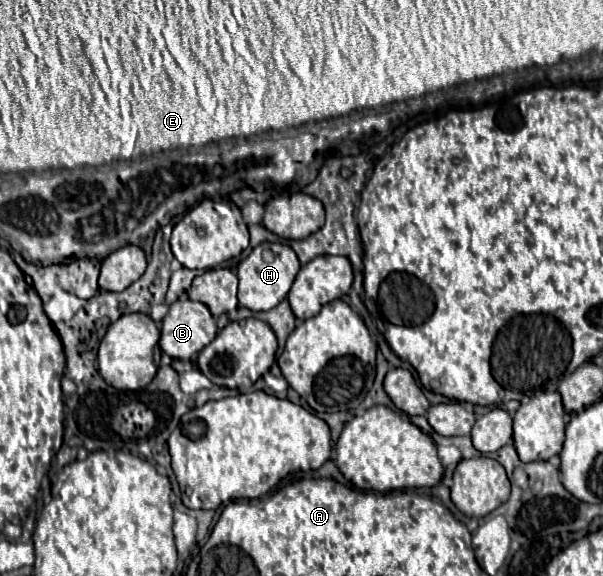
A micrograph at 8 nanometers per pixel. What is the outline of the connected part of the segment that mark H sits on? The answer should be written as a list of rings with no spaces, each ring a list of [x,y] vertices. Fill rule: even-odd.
[[[260,243],[252,253],[238,265],[238,301],[250,311],[270,311],[274,309],[290,291],[296,275],[300,271],[300,261],[292,247],[282,243]]]

